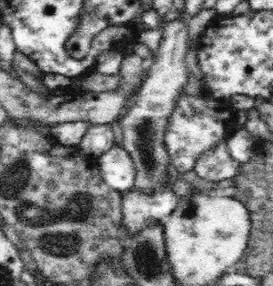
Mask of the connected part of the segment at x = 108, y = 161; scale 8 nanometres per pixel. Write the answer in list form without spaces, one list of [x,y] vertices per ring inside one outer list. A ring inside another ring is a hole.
[[[116,144],[97,159],[99,173],[108,186],[124,193],[133,188],[136,178],[134,161],[124,147]]]

